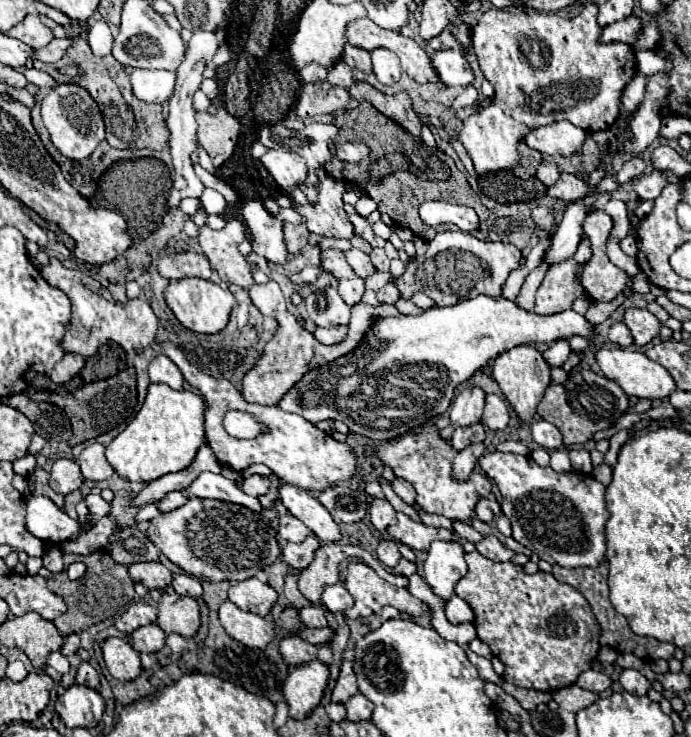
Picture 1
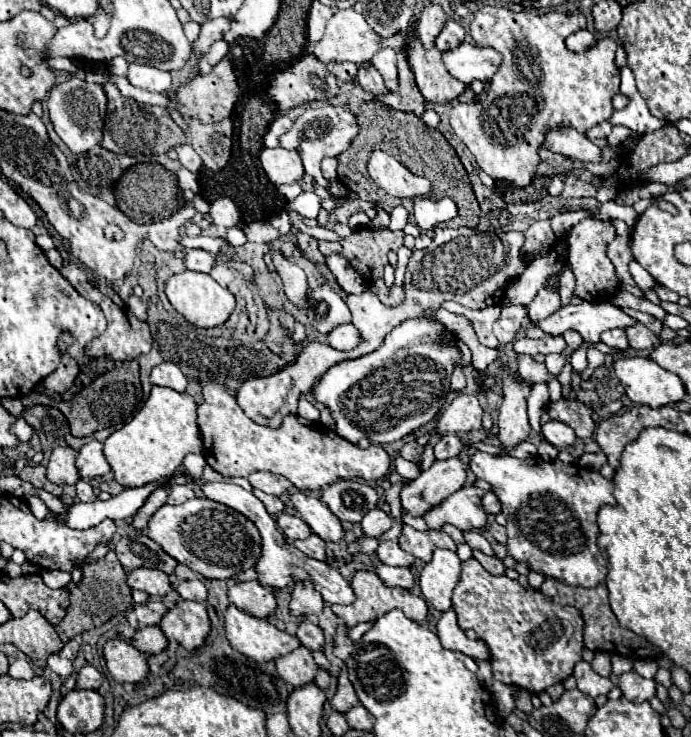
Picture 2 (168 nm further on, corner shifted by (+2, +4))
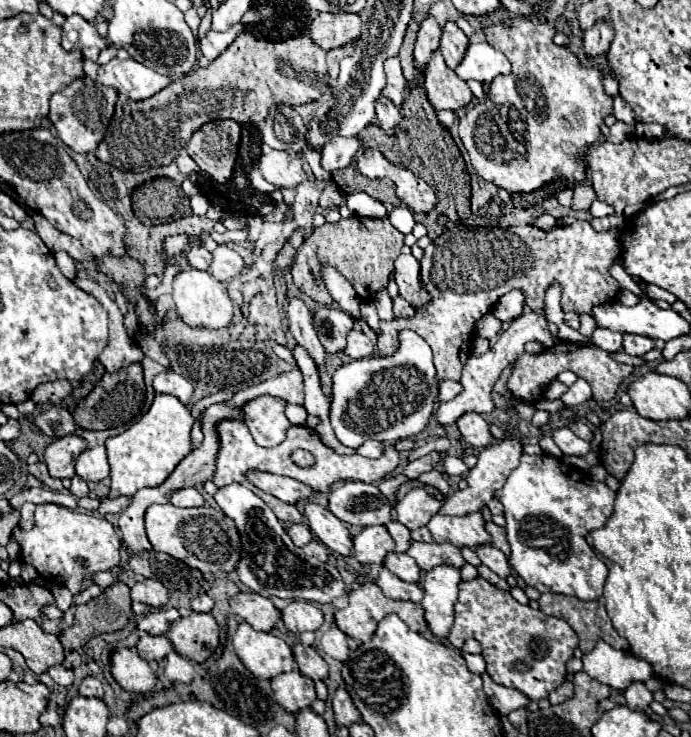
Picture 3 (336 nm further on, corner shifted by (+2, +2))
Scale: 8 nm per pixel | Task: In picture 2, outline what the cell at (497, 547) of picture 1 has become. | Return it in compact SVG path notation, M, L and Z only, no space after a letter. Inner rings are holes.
M474 550L474 558L484 566L484 570L488 570L488 572L494 574L494 576L502 576L502 574L506 572L502 560L496 558L496 556L486 556L486 554L482 554L480 550Z

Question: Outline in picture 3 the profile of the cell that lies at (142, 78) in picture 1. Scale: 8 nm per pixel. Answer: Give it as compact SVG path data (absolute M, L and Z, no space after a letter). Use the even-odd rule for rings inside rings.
M112 58L108 64L98 66L92 60L84 60L84 74L94 82L116 88L132 100L146 100L170 84L168 76L154 72L152 68L128 58Z

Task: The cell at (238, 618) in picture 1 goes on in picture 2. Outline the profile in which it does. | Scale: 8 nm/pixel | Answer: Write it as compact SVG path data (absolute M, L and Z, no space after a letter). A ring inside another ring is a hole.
M232 604L226 610L226 636L240 654L254 662L276 660L300 646L296 636L290 636L268 620L254 618Z

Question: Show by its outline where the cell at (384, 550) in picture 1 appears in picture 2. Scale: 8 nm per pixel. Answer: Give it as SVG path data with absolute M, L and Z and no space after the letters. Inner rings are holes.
M380 540L378 548L376 548L376 554L378 558L382 560L382 564L388 564L388 566L404 566L404 568L410 568L414 564L414 556L404 552L398 542L392 542L392 540Z

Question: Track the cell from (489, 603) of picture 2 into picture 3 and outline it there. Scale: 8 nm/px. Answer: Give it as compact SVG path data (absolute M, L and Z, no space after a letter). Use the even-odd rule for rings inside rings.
M482 576L460 582L454 612L456 620L448 640L456 648L462 648L468 638L476 638L482 644L486 672L496 684L516 688L530 700L540 700L564 682L566 662L578 648L578 636L562 618L548 616L528 604L520 604L508 590L492 586Z

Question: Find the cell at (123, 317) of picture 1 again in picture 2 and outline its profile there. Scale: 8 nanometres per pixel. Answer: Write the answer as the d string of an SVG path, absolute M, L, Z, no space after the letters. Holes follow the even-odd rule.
M66 264L66 266L60 270L60 274L62 274L66 280L70 280L72 286L74 286L82 296L86 296L88 300L96 302L96 304L102 308L102 312L106 314L106 318L108 318L108 328L106 328L106 332L104 332L102 336L98 336L96 340L92 340L92 342L86 346L86 354L88 354L88 356L94 356L94 358L98 358L98 356L110 356L110 360L114 360L114 362L124 362L124 360L128 360L128 358L136 358L136 356L140 356L140 354L148 354L148 350L152 348L152 336L150 336L150 328L148 328L146 322L140 322L128 308L126 308L126 310L120 308L120 306L114 304L106 294L102 294L96 286L92 286L92 284L86 280L86 272L82 272L78 266Z

